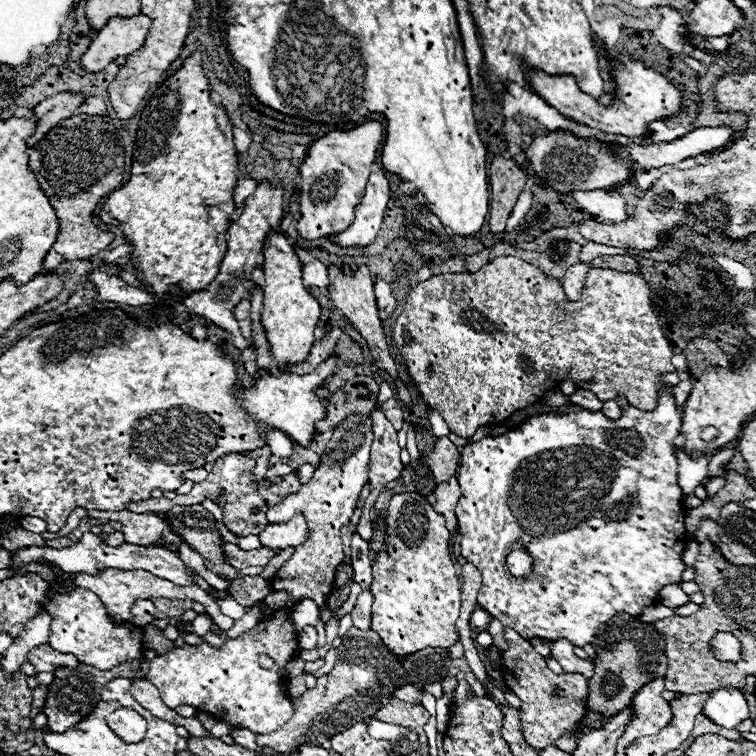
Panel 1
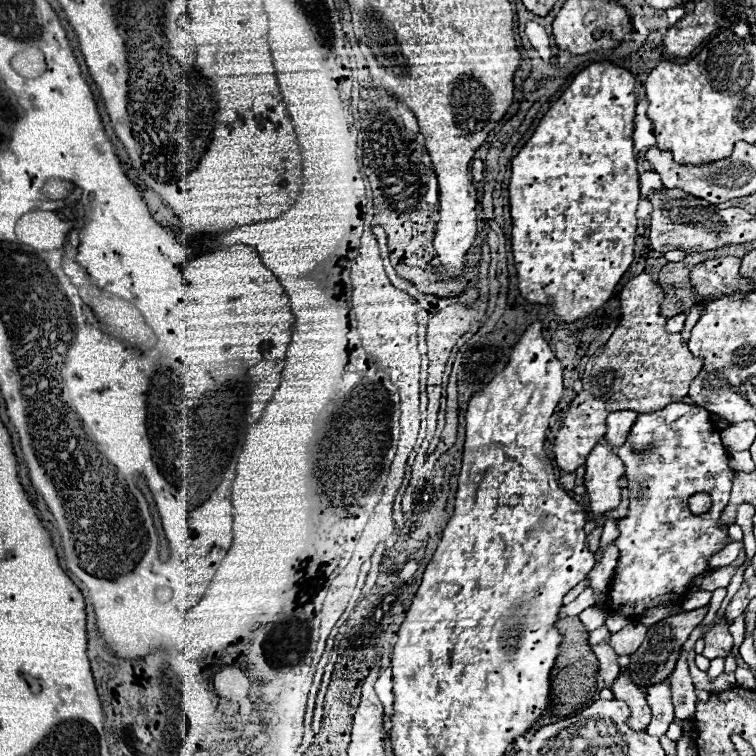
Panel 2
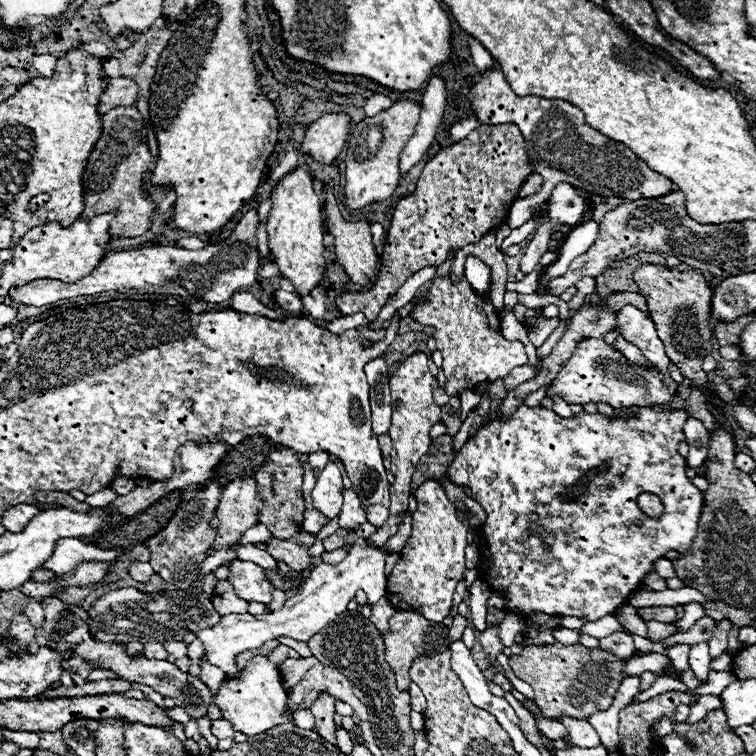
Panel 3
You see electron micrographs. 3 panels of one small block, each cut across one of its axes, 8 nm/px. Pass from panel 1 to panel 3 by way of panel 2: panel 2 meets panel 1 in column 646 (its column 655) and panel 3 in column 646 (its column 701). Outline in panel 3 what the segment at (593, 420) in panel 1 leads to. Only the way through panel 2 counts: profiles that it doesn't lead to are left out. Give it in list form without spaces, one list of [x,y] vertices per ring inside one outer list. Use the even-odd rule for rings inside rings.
[[[520,406],[512,418],[500,418],[490,422],[486,428],[482,428],[476,436],[472,436],[462,450],[454,456],[450,468],[448,468],[448,478],[452,484],[456,486],[468,486],[472,492],[472,500],[476,500],[484,512],[486,512],[486,522],[482,524],[482,544],[480,544],[480,552],[482,558],[486,558],[488,570],[484,570],[480,574],[480,578],[492,586],[492,590],[496,594],[502,596],[504,600],[504,608],[528,618],[532,612],[542,612],[542,614],[562,614],[562,616],[576,616],[576,618],[584,618],[586,622],[596,622],[602,616],[614,616],[630,598],[632,592],[638,590],[638,584],[642,582],[644,576],[648,576],[650,572],[654,572],[654,562],[664,558],[666,552],[676,550],[680,554],[686,554],[696,538],[698,532],[698,520],[700,520],[700,512],[704,506],[704,496],[702,492],[686,478],[684,472],[684,458],[678,452],[680,442],[684,442],[684,434],[682,434],[682,426],[684,420],[688,420],[688,410],[684,408],[668,408],[664,410],[659,407],[641,407],[638,408],[638,414],[634,418],[606,418],[602,414],[588,414],[588,412],[580,412],[574,414],[570,418],[560,418],[554,410],[536,406],[536,408],[528,408],[528,406]],[[642,492],[652,492],[660,498],[660,502],[664,504],[664,512],[660,518],[650,518],[646,516],[638,504],[636,498]]]

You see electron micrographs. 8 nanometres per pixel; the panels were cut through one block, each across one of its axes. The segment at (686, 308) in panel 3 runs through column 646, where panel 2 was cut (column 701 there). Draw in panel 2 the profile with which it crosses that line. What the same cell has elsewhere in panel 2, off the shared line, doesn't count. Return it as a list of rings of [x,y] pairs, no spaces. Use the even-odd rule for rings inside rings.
[[[736,256],[712,258],[704,264],[696,264],[690,272],[690,284],[696,294],[696,302],[720,300],[730,292],[754,292],[752,280],[740,276],[742,260]]]

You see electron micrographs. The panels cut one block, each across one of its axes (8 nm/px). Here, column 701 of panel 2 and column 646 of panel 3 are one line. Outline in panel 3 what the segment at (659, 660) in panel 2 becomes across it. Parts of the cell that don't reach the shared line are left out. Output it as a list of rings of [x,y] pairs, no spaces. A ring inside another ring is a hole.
[[[640,608],[638,616],[648,622],[648,620],[656,620],[662,624],[674,624],[676,622],[676,610],[674,608]]]

